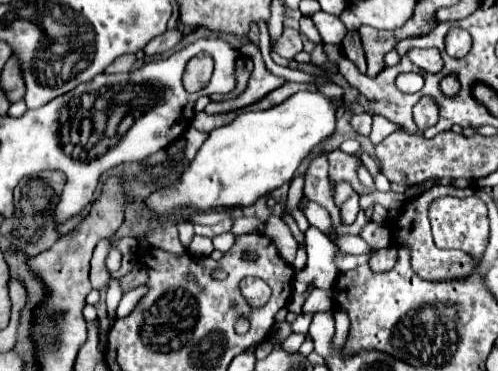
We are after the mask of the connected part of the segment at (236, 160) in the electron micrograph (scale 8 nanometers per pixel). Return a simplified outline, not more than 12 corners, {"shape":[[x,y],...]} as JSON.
{"shape":[[322,92],[242,112],[210,132],[180,180],[178,208],[252,206],[290,184],[336,130]]}

